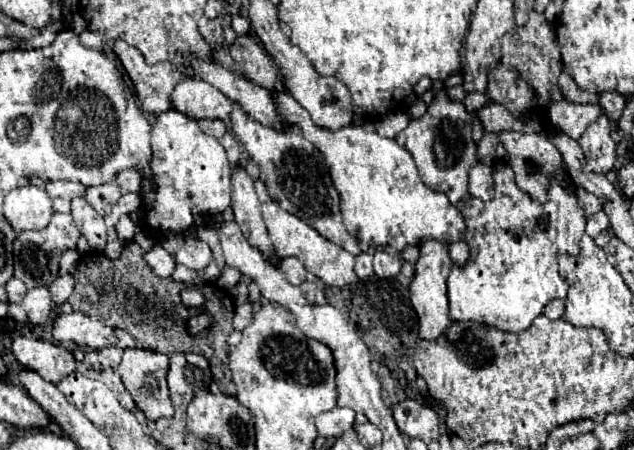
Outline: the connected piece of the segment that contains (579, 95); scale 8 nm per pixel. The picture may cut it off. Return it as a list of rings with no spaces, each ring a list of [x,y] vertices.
[[[564,72],[558,76],[558,86],[560,86],[562,96],[564,96],[566,100],[570,100],[570,102],[586,102],[588,98],[596,98],[596,96],[588,94],[586,90],[580,90],[580,88],[576,86],[576,82],[574,82],[568,74],[564,74]]]

